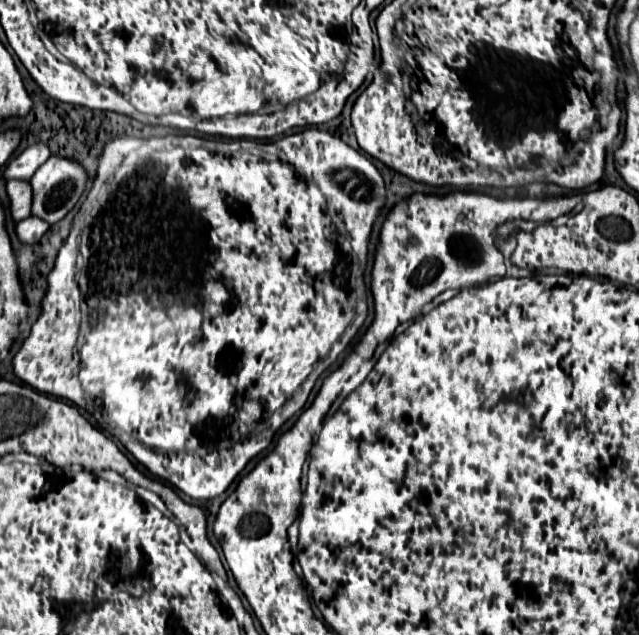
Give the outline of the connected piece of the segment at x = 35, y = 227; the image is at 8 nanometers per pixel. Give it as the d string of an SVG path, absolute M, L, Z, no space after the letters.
M29 216L17 224L17 236L23 244L35 244L41 240L41 236L47 232L47 228L49 228L47 222L41 222L41 218Z

